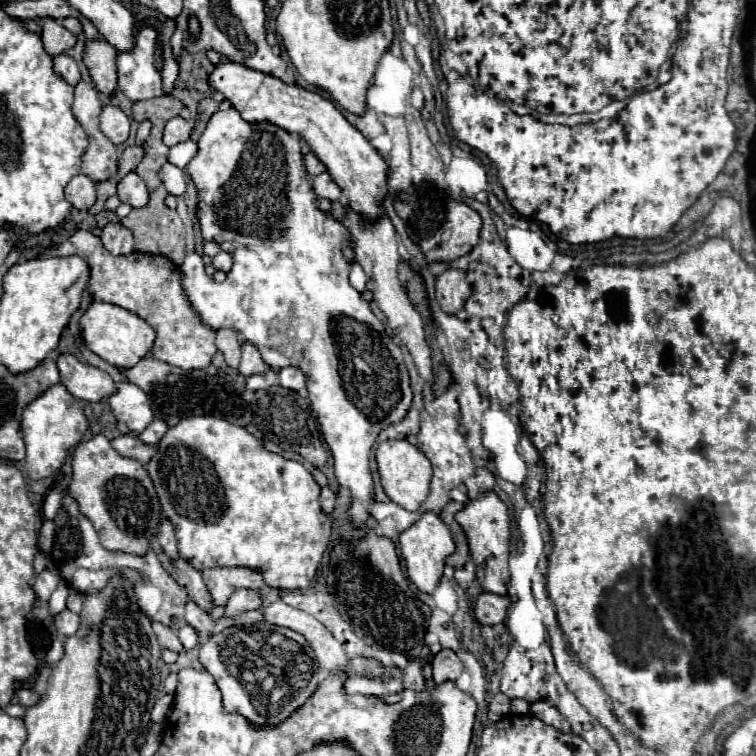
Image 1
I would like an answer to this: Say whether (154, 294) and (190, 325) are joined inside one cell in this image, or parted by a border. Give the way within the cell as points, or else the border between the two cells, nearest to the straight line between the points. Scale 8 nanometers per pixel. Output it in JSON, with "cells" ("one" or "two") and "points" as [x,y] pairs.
{"cells":"one","points":[[167,311]]}

